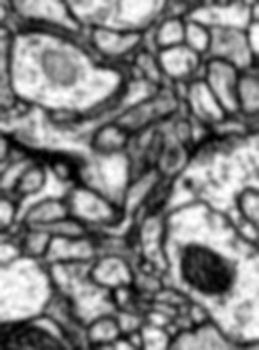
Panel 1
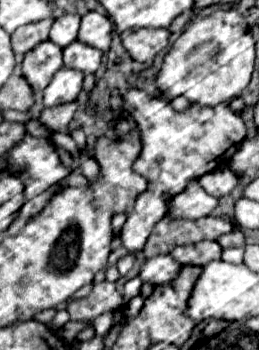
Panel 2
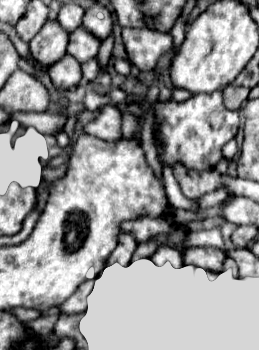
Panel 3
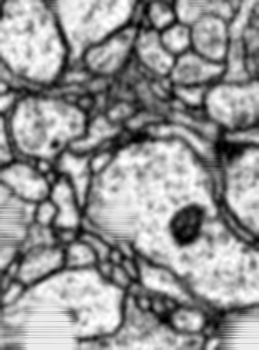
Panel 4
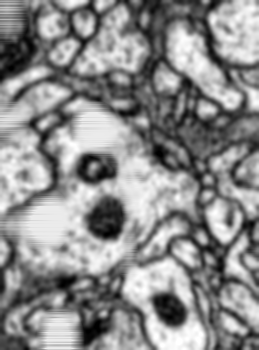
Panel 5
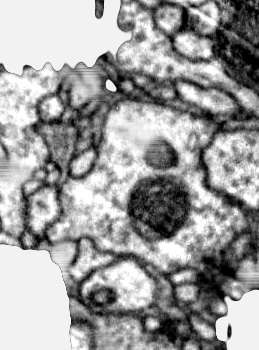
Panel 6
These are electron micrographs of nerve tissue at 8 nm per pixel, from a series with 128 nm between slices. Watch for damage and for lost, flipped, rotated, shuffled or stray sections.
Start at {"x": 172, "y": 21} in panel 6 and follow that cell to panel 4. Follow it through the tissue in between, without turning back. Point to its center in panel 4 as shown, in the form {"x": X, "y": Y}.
{"x": 176, "y": 39}

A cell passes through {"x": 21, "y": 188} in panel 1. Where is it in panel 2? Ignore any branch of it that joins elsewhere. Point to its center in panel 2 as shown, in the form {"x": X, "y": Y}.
{"x": 219, "y": 183}

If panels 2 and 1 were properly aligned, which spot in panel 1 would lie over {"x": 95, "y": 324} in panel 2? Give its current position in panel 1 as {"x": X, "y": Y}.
{"x": 163, "y": 321}

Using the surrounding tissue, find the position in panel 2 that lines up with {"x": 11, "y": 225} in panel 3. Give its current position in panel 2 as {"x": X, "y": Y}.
{"x": 5, "y": 225}

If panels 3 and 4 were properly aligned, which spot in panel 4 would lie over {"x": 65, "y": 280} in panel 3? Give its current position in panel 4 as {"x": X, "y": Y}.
{"x": 193, "y": 281}

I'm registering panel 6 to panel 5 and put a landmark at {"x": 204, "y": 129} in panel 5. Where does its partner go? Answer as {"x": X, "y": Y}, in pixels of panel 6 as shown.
{"x": 55, "y": 126}

